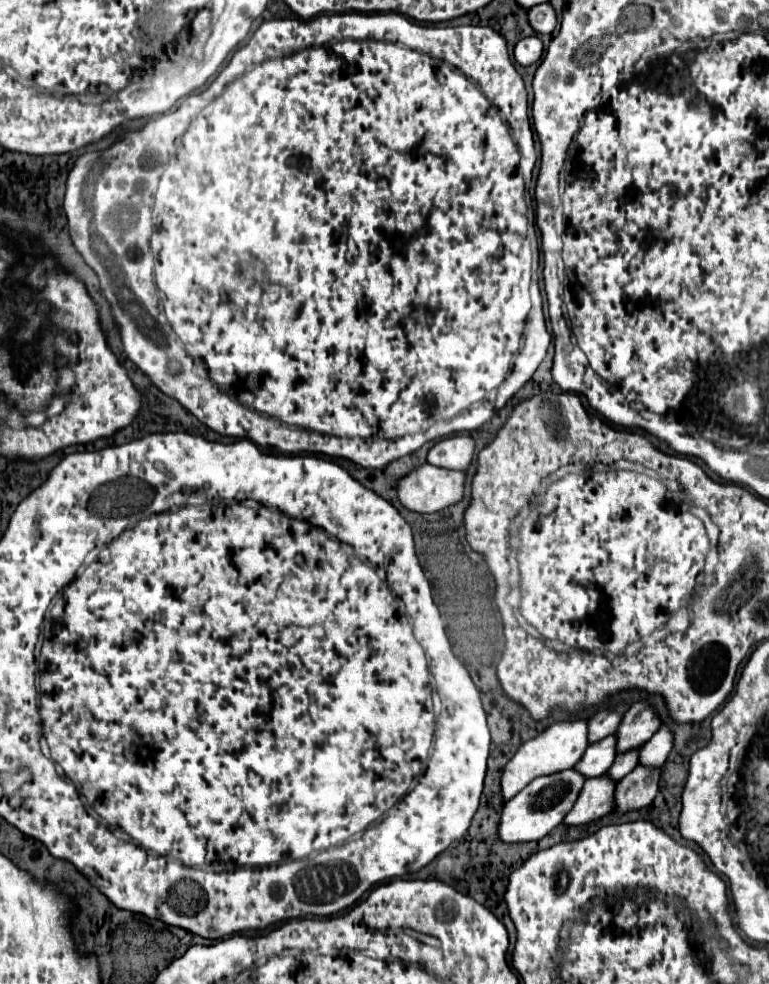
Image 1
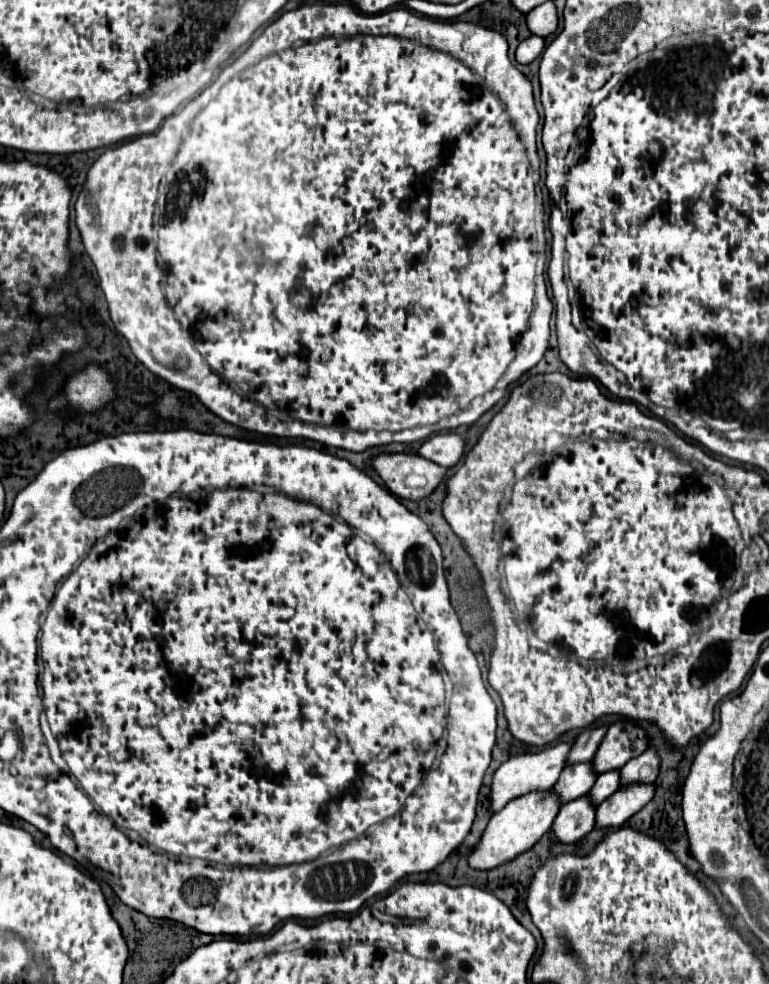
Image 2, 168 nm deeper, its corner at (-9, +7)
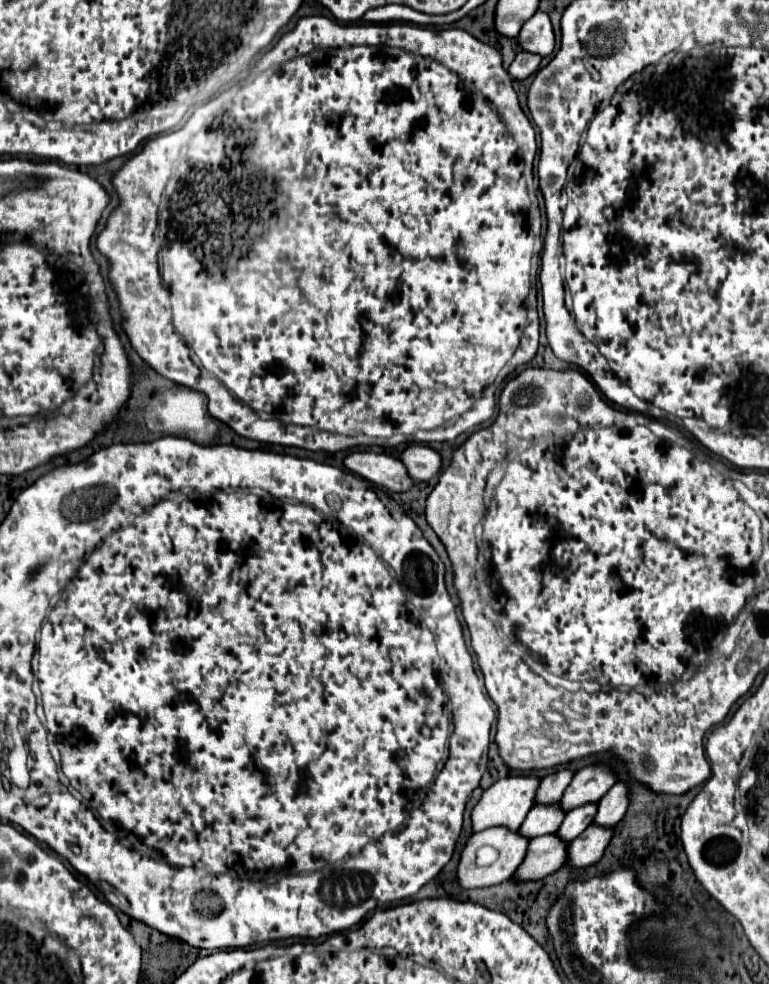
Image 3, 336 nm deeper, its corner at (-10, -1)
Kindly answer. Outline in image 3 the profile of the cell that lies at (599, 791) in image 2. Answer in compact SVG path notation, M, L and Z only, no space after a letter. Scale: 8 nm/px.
M593 803L593 807L581 807L581 809L571 811L569 815L565 815L565 819L563 819L563 823L557 831L559 839L573 841L575 837L579 837L591 825L589 819L593 819L593 811L597 811L595 807L597 807L597 803Z

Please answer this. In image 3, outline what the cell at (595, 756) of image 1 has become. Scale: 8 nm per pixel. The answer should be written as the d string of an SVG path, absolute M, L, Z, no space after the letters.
M557 803L553 807L533 807L525 817L525 823L519 827L519 835L533 839L541 835L551 835L561 825L561 811L557 811Z

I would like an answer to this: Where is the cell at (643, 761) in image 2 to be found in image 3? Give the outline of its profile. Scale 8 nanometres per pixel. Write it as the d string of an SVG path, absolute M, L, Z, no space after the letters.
M617 783L613 785L607 795L597 803L597 813L593 817L593 825L611 829L615 827L625 811L627 811L627 803L629 803L629 789L627 783Z

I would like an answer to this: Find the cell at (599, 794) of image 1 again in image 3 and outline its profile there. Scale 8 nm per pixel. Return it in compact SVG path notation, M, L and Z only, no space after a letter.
M543 835L541 839L531 839L523 863L513 873L513 881L541 881L557 871L565 863L565 847L569 843L557 843L557 835Z

